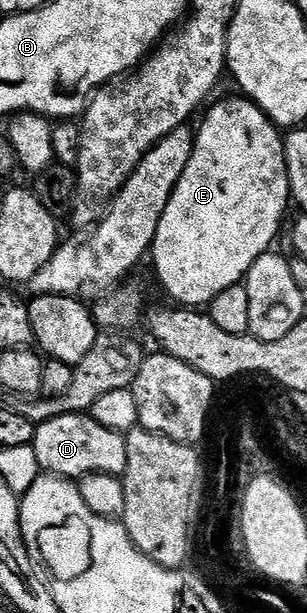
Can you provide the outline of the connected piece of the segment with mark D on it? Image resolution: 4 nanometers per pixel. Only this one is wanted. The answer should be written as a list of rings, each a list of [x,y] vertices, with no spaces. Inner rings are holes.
[[[90,414],[62,415],[38,424],[33,444],[40,468],[48,475],[79,480],[89,473],[109,473],[122,476],[127,460],[127,440],[124,432],[105,429]]]

